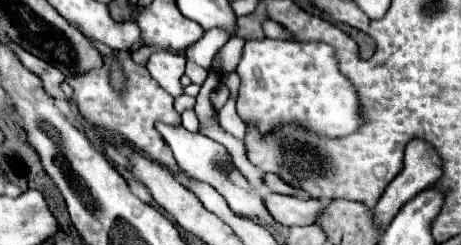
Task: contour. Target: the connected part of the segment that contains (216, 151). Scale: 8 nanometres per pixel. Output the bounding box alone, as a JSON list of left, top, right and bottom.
[156,122,278,228]

